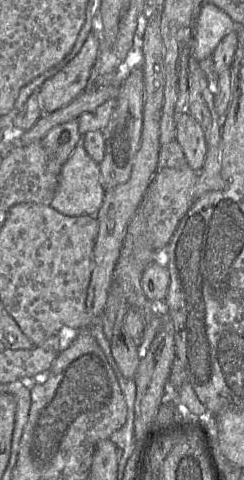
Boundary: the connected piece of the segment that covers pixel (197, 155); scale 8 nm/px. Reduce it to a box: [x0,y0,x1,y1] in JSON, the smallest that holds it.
[175,112,207,172]

